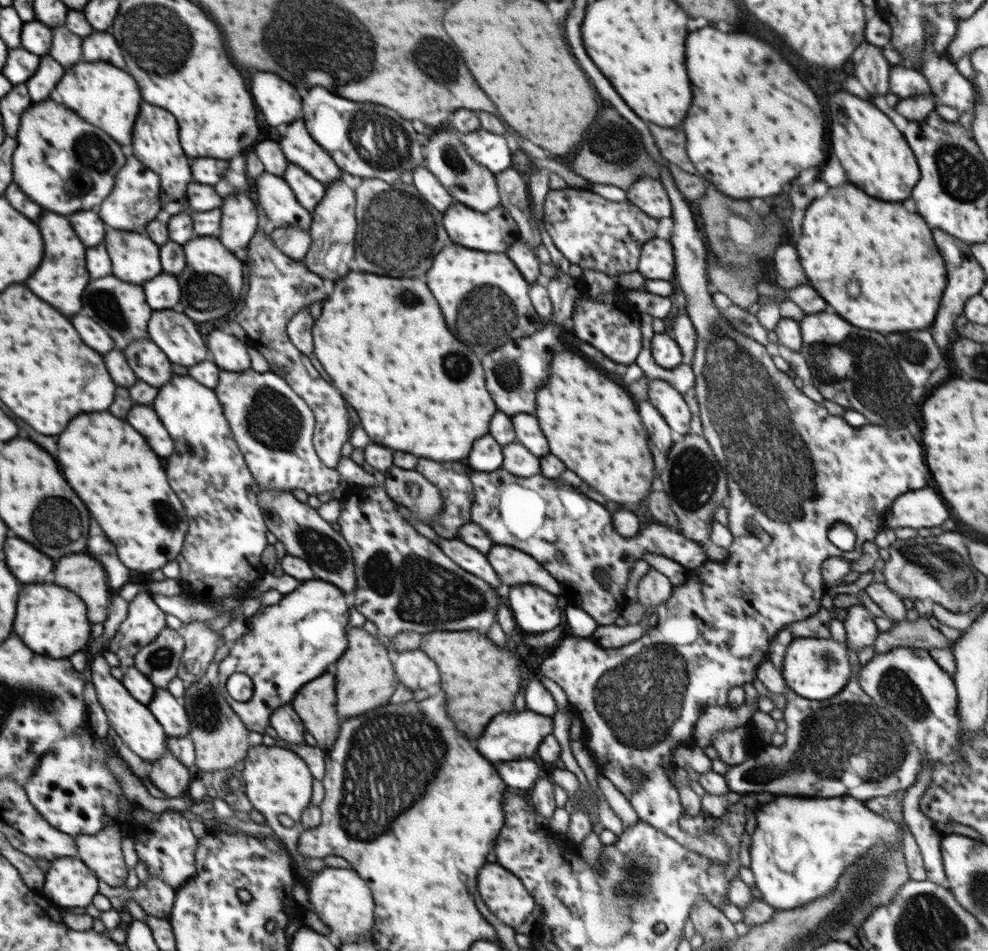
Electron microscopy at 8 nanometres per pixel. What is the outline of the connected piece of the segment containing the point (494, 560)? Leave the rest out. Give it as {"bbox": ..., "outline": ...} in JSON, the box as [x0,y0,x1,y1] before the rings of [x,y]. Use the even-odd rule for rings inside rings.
{"bbox":[486,545,562,595],"outline":[[[495,545],[486,554],[490,565],[500,577],[501,590],[518,584],[534,584],[555,595],[562,595],[562,587],[540,561],[516,548]]]}

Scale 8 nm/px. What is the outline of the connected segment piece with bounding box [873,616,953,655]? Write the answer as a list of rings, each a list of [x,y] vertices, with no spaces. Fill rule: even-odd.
[[[919,617],[910,621],[907,618],[894,622],[890,631],[881,632],[873,644],[875,654],[882,654],[896,647],[914,647],[921,649],[950,648],[953,640],[934,628],[928,617]]]

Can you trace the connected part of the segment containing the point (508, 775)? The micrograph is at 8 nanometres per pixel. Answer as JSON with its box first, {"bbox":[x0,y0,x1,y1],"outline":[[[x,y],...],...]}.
{"bbox":[496,759,540,790],"outline":[[[532,759],[510,760],[496,765],[498,776],[509,790],[531,789],[539,778],[540,768]]]}

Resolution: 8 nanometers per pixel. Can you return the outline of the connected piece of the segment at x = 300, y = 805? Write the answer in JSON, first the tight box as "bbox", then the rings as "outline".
{"bbox":[242,743,314,882],"outline":[[[262,743],[253,745],[247,760],[244,760],[242,772],[246,784],[247,798],[255,810],[258,810],[274,833],[283,841],[293,858],[298,863],[299,872],[308,882],[314,877],[314,872],[307,870],[305,858],[297,851],[300,834],[303,832],[301,815],[306,806],[311,804],[314,779],[306,762],[300,756],[277,745],[266,746]]]}

